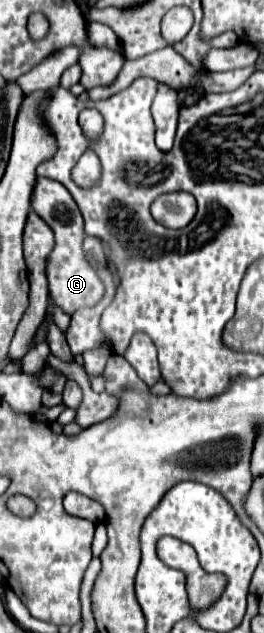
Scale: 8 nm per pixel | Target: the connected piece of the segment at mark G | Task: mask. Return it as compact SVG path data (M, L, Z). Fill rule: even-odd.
M37 178L37 186L33 190L33 210L53 228L55 232L55 248L51 256L47 258L47 280L49 280L49 294L51 300L65 310L67 314L73 314L79 308L93 306L101 300L105 294L105 286L101 284L101 278L97 276L97 270L89 264L85 252L83 252L83 216L77 208L77 202L69 194L69 190L55 180L49 178Z

